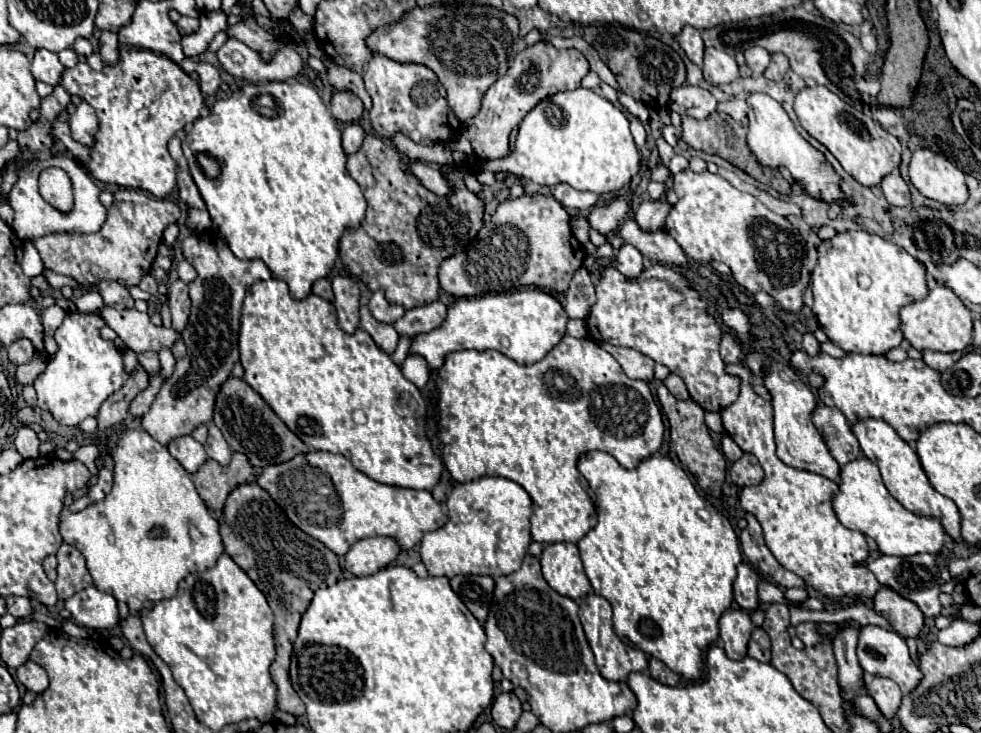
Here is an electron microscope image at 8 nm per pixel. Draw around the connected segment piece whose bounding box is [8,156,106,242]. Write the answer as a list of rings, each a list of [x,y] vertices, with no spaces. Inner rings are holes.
[[[54,156],[50,160],[38,160],[30,168],[20,172],[18,182],[12,186],[12,190],[8,194],[8,200],[14,208],[12,228],[18,234],[18,238],[24,240],[24,242],[30,242],[30,240],[36,240],[36,238],[42,238],[42,236],[48,236],[48,234],[56,234],[56,232],[60,232],[60,234],[92,234],[92,232],[98,232],[102,228],[104,220],[106,220],[106,208],[100,204],[98,194],[100,194],[100,188],[94,184],[94,180],[86,172],[86,168],[80,166],[76,160],[72,160],[68,156],[60,156],[60,158]],[[50,166],[62,168],[72,180],[74,206],[72,206],[70,212],[60,212],[54,206],[50,206],[38,190],[38,176],[44,168],[50,168]]]

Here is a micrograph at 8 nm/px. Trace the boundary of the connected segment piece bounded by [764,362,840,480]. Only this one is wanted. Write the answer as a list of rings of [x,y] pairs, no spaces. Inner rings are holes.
[[[772,362],[764,386],[772,392],[774,398],[772,408],[774,408],[774,436],[776,436],[778,458],[792,468],[816,472],[830,480],[838,480],[840,464],[836,462],[836,458],[832,458],[824,438],[820,438],[820,430],[812,426],[812,410],[816,410],[816,398],[810,392],[810,388],[802,382],[802,378],[796,374],[796,370]]]

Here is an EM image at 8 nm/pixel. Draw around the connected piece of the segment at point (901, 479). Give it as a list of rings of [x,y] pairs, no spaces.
[[[876,418],[858,420],[858,422],[852,424],[852,432],[860,442],[862,454],[880,468],[880,474],[884,478],[884,484],[886,484],[888,492],[900,504],[904,504],[908,510],[912,510],[920,516],[936,516],[944,524],[950,538],[960,542],[960,512],[950,498],[938,494],[932,488],[932,484],[930,484],[922,464],[920,464],[920,458],[918,458],[916,450],[908,442],[904,442],[896,434],[896,430],[892,426],[888,426],[888,422],[884,422],[884,420],[876,420]]]

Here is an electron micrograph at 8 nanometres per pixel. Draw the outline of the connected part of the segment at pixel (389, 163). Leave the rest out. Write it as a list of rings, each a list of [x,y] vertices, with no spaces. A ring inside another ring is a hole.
[[[368,134],[364,138],[360,150],[348,156],[346,170],[358,182],[358,186],[362,188],[366,202],[368,202],[368,210],[366,210],[366,216],[360,222],[360,226],[348,228],[340,240],[340,256],[344,260],[348,272],[358,276],[360,280],[364,280],[370,290],[384,290],[388,302],[400,304],[406,310],[414,308],[414,306],[426,306],[426,304],[438,300],[438,292],[440,292],[438,266],[440,266],[440,262],[444,258],[450,258],[450,256],[462,252],[468,246],[468,242],[480,232],[480,228],[484,224],[484,220],[482,220],[484,218],[484,202],[478,196],[474,196],[472,192],[468,192],[468,188],[464,184],[464,174],[468,172],[468,168],[452,164],[445,165],[441,169],[452,186],[452,194],[444,200],[444,196],[436,196],[432,192],[428,192],[412,174],[406,172],[396,146],[392,146],[390,142],[386,142],[374,134]]]

